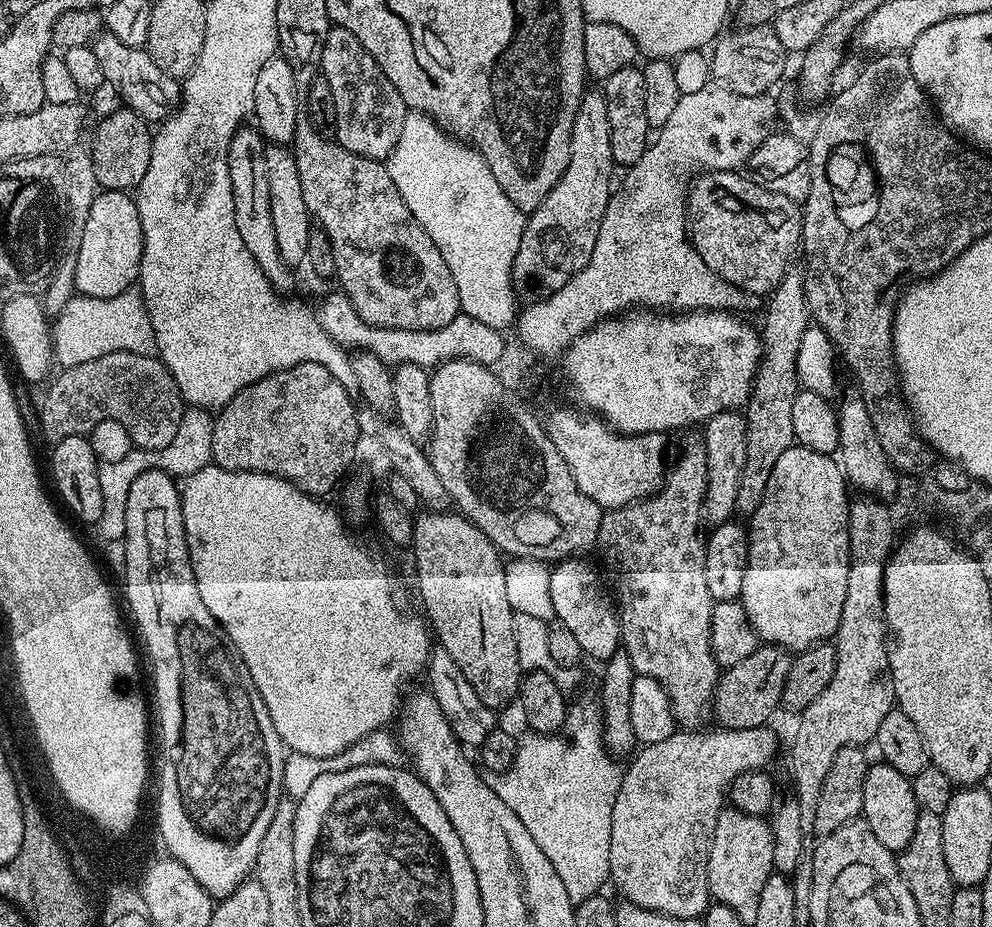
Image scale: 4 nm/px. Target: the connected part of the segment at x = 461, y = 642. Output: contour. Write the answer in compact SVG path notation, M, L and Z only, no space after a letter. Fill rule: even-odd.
M455 511L421 513L412 525L410 551L416 559L423 615L430 621L439 647L450 650L450 658L458 662L478 698L493 710L501 710L517 699L522 679L512 629L513 611L510 602L506 602L502 553L478 526Z

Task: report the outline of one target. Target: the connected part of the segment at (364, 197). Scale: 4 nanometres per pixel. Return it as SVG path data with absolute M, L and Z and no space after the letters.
M302 114L296 123L290 147L298 162L298 178L302 178L302 198L306 198L308 215L312 217L319 228L326 230L326 238L330 238L330 246L334 250L335 279L340 280L339 287L348 295L354 310L358 310L361 318L379 328L434 330L438 326L446 326L446 322L461 315L458 286L454 286L454 274L450 274L450 266L446 266L446 258L442 258L438 246L434 246L434 242L426 234L426 230L422 230L422 226L414 218L414 214L410 214L406 202L402 202L402 194L398 194L398 186L394 186L394 178L390 178L387 167L379 160L371 160L362 154L354 154L331 135L323 136L320 132L323 131L313 124L307 115Z

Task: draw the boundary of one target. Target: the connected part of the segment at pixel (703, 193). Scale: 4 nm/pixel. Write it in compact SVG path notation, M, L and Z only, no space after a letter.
M736 170L705 172L693 179L686 197L690 239L706 266L724 280L746 292L771 294L788 273L792 255L797 255L801 247L802 208L786 194L774 194L755 179L740 175L744 174Z

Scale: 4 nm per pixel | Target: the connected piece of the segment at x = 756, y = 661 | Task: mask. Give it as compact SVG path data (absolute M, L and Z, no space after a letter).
M761 643L738 666L725 668L716 681L714 712L721 729L726 728L763 728L768 719L781 707L782 686L786 686L786 674L790 674L793 657L785 649L775 644Z

